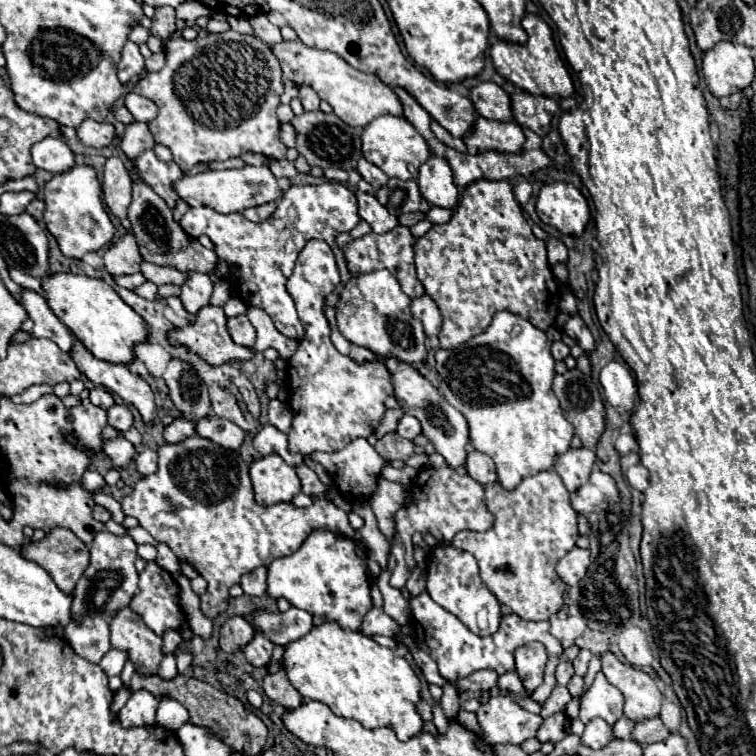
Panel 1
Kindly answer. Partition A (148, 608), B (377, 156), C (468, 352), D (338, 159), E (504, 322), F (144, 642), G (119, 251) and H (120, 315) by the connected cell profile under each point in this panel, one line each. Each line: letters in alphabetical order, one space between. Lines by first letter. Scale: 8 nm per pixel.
A
B
C E
D
F
G
H

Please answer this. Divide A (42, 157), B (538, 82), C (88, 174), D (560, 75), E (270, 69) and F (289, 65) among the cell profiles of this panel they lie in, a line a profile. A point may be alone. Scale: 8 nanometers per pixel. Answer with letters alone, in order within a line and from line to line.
A
B D
C
E
F

